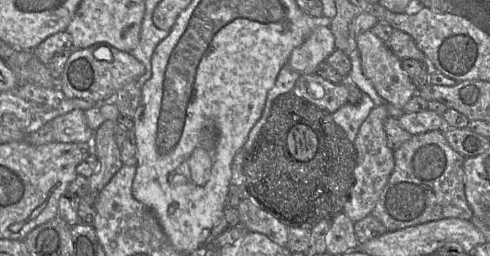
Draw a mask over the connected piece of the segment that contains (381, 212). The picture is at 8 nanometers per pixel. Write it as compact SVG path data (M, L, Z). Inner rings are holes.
M435 130L413 135L394 151L395 167L372 212L388 231L446 218L471 221L473 211L465 195L464 160L448 143L443 131Z

